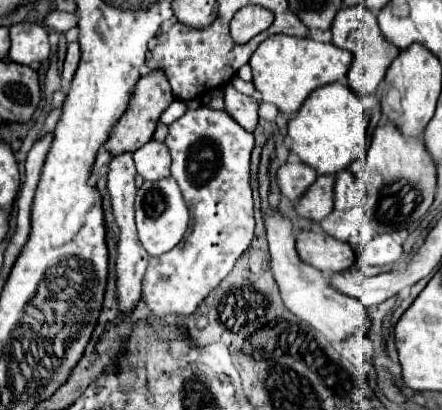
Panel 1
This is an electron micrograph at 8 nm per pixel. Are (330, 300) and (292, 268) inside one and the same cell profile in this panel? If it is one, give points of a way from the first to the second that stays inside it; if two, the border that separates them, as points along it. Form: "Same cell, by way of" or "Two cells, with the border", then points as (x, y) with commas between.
Same cell, by way of (327, 304)

